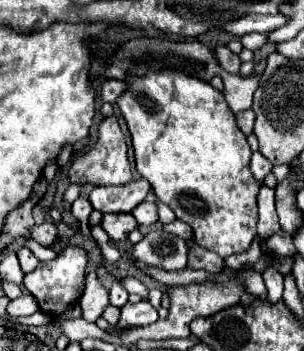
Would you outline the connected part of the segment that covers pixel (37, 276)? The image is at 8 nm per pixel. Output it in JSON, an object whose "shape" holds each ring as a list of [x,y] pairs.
{"shape":[[[65,246],[51,262],[41,262],[33,272],[25,274],[25,288],[35,296],[43,314],[51,318],[59,318],[65,310],[69,310],[83,294],[85,274],[87,274],[89,256],[79,246]]]}

